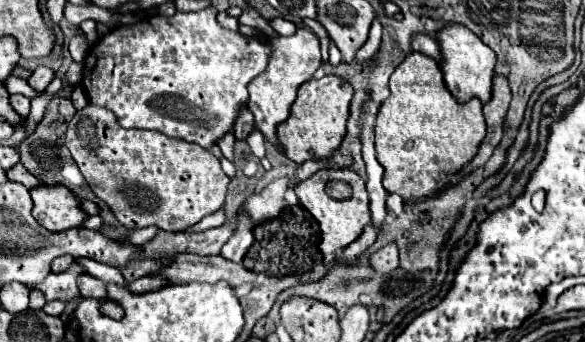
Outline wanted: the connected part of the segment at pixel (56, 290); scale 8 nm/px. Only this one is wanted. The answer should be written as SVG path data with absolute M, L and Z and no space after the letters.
M72 264L68 270L60 272L60 274L50 274L44 282L38 282L38 284L30 284L28 288L38 288L44 292L46 300L66 300L70 302L72 298L80 296L78 292L78 286L76 286L76 276L82 274L84 270L78 266L78 264Z

